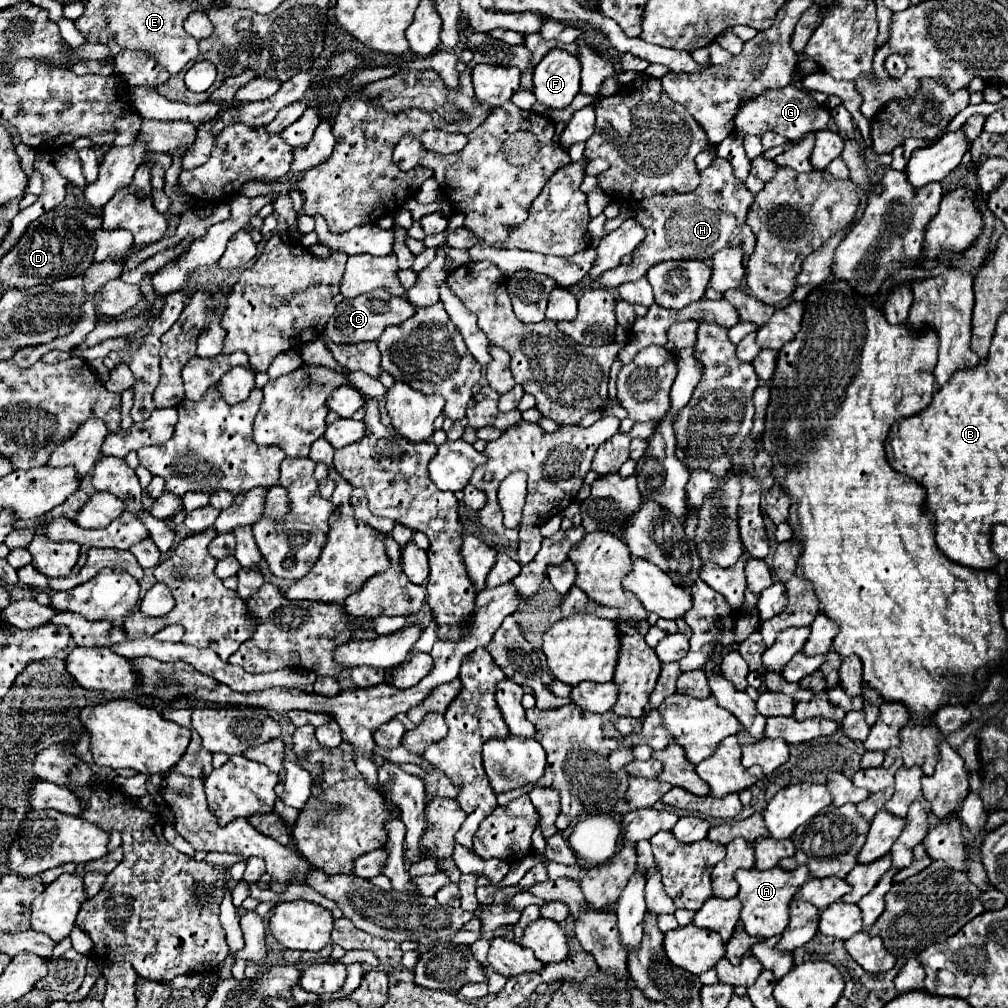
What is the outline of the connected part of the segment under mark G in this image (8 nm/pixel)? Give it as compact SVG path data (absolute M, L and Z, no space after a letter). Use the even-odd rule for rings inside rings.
M787 85L785 89L769 89L755 99L743 101L733 123L735 123L737 133L741 135L761 135L765 131L775 131L783 135L787 141L795 141L795 139L801 139L809 131L825 129L829 119L831 115L823 105L819 105L807 93L801 93L793 85Z

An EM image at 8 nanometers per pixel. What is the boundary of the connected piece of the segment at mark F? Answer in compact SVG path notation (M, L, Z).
M549 51L533 73L533 93L551 109L565 109L579 93L581 63L567 51Z

